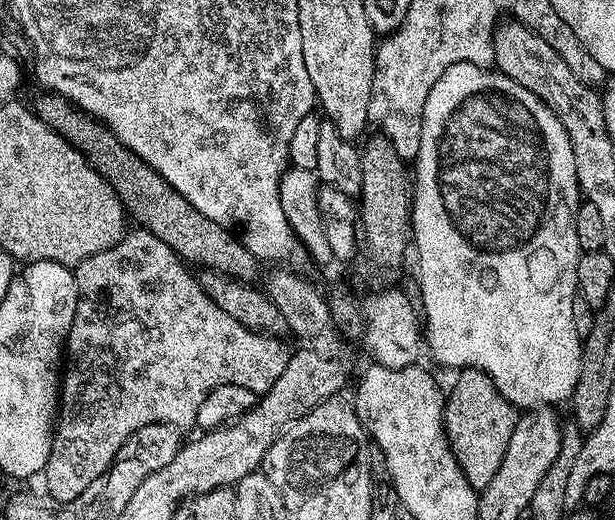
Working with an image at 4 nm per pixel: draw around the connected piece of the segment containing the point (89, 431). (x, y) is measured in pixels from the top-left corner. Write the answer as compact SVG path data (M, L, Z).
M135 226L124 231L122 238L113 247L85 258L81 263L74 265L73 271L77 282L77 310L73 314L73 326L69 330L65 345L65 367L61 372L61 391L57 405L57 423L51 437L51 453L41 473L42 479L47 479L45 492L53 499L65 503L84 493L85 488L95 478L100 478L107 472L107 468L114 463L118 451L121 450L122 444L134 432L141 430L141 426L171 424L180 430L194 429L201 402L205 402L209 393L217 390L219 386L245 386L245 390L262 394L269 391L273 382L277 382L277 378L281 378L281 370L285 363L282 344L284 341L249 330L241 326L241 322L229 318L229 314L225 314L225 310L218 308L209 298L209 294L205 294L196 275L184 261L180 260L179 255L169 250L169 246L161 242L161 238L153 238L153 234L149 234L143 228Z

